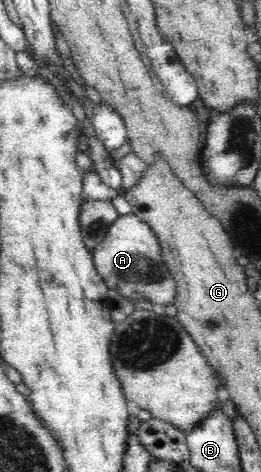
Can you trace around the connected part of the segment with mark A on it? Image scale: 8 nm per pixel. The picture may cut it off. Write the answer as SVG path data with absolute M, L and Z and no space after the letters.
M130 213L118 216L102 242L91 253L98 275L106 282L108 289L115 289L121 297L135 301L149 299L155 310L175 303L176 282L166 263L162 262L162 249L157 234L137 215Z

